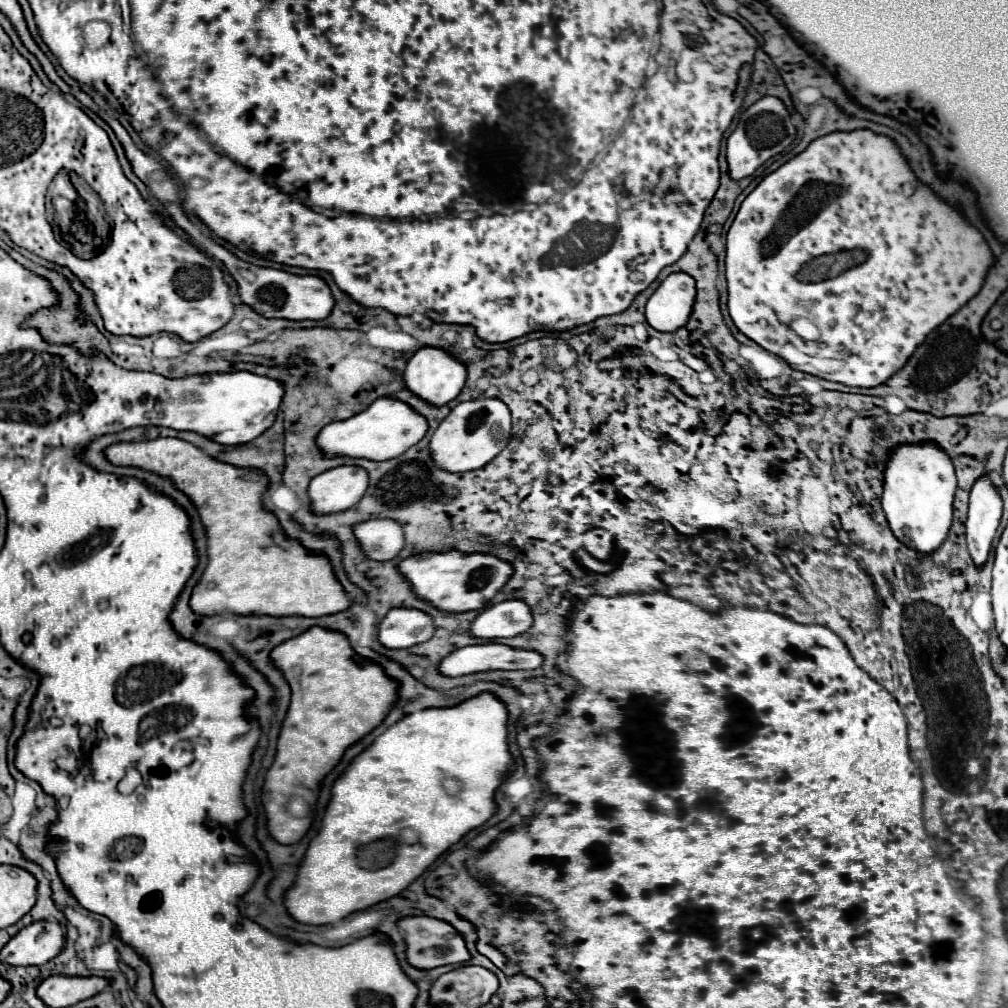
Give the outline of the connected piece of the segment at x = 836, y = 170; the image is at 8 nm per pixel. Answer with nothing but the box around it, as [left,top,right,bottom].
[727,128,993,388]

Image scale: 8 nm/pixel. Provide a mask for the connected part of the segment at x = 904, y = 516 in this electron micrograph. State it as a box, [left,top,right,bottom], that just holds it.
[881,442,957,554]

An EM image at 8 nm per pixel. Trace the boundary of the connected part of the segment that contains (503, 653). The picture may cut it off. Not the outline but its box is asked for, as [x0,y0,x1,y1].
[439,642,543,676]

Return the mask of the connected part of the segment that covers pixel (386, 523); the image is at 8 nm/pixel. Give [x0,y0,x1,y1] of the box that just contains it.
[355,518,405,560]

